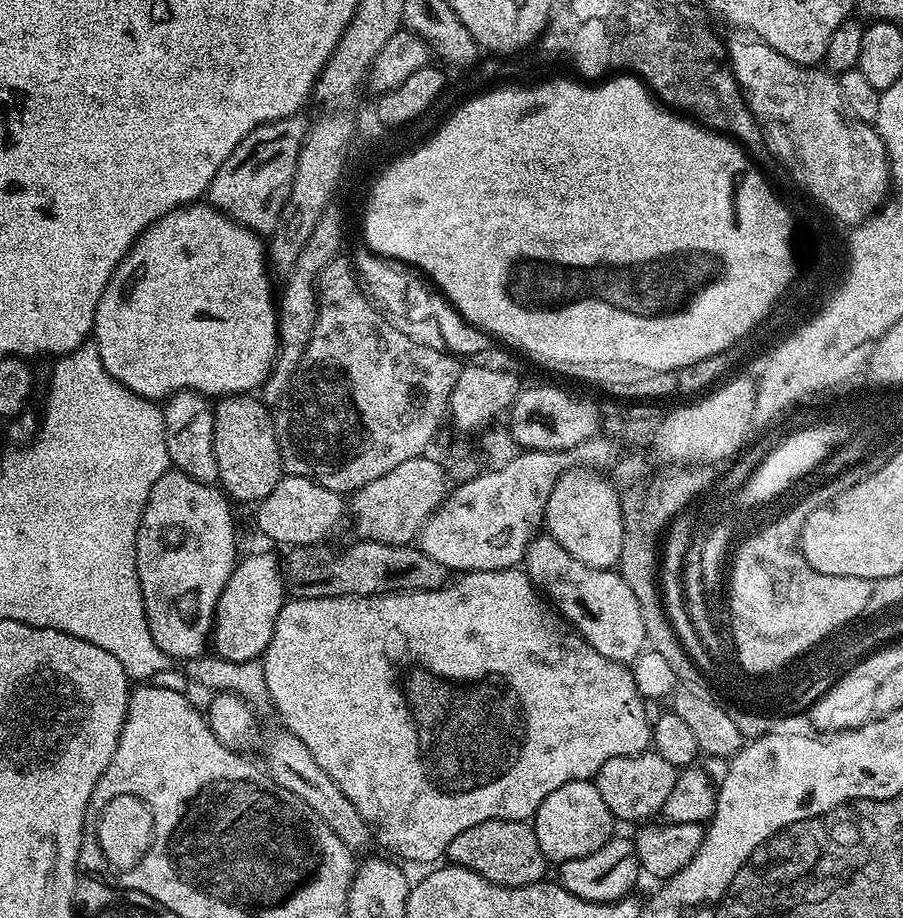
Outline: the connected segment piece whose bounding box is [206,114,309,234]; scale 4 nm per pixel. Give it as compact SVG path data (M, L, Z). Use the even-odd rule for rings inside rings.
M303 115L287 116L281 120L271 120L268 124L258 126L218 166L218 174L214 174L212 184L208 187L206 193L207 199L213 208L235 220L244 228L249 228L257 234L271 234L275 232L278 226L278 218L282 214L282 206L286 206L286 198L290 198L290 186L294 182L294 174L298 166L298 154L304 145L304 138L308 135L309 121L303 120Z

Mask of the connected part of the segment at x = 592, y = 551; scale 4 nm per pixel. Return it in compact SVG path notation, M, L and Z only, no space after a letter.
M586 467L573 468L564 473L560 481L554 486L550 498L546 502L544 519L547 535L554 537L558 546L566 550L578 562L591 568L615 569L620 563L622 554L622 510L620 509L620 492L608 480L603 480L599 471Z

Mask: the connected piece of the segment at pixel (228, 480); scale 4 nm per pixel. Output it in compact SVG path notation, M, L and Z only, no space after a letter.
M255 395L227 399L220 407L220 422L213 424L213 454L217 458L219 487L233 501L245 500L252 506L264 500L282 475L276 425L269 405Z

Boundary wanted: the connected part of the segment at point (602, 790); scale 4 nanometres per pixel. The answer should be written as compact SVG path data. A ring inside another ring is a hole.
M649 750L639 752L636 756L619 756L610 758L596 771L594 783L598 786L598 794L602 794L602 802L610 806L613 817L620 820L640 820L648 822L652 816L661 811L666 802L670 790L674 790L674 782L678 769L670 766L666 758L662 758L655 752Z

